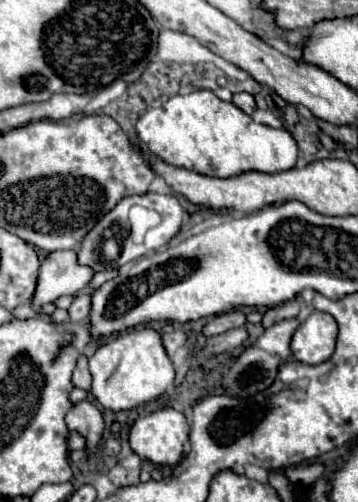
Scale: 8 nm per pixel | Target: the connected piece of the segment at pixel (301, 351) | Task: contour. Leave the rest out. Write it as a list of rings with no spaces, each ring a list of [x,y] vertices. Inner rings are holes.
[[[314,311],[292,337],[292,355],[304,365],[324,363],[334,353],[336,321],[332,315]]]

